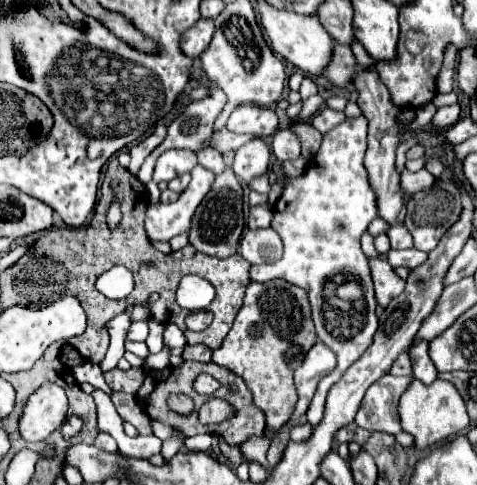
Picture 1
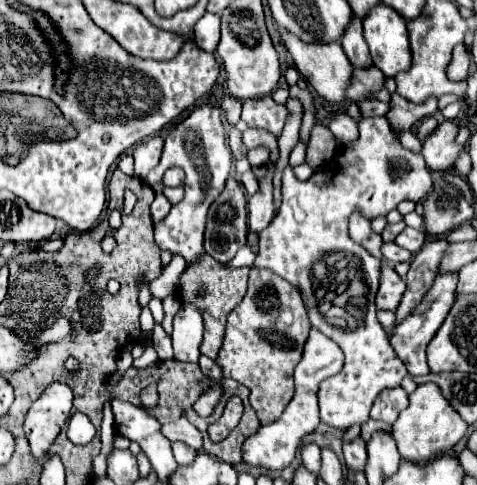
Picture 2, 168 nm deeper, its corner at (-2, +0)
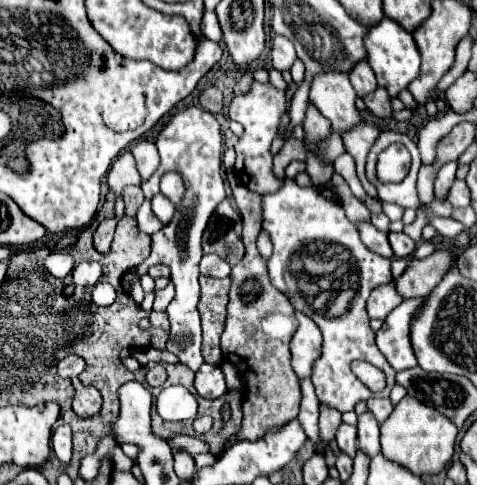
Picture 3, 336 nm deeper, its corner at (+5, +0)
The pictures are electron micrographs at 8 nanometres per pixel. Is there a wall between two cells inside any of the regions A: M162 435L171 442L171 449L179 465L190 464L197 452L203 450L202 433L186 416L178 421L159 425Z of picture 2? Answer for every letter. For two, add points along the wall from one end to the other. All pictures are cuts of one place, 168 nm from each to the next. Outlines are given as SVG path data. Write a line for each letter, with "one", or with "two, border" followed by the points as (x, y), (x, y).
A: two, border (170, 441), (174, 439), (181, 440), (191, 446), (196, 452)

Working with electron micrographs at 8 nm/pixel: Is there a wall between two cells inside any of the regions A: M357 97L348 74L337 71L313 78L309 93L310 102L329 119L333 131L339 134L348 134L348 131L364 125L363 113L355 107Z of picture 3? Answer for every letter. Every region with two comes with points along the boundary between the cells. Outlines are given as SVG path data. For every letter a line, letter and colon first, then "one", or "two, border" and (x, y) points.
A: one

